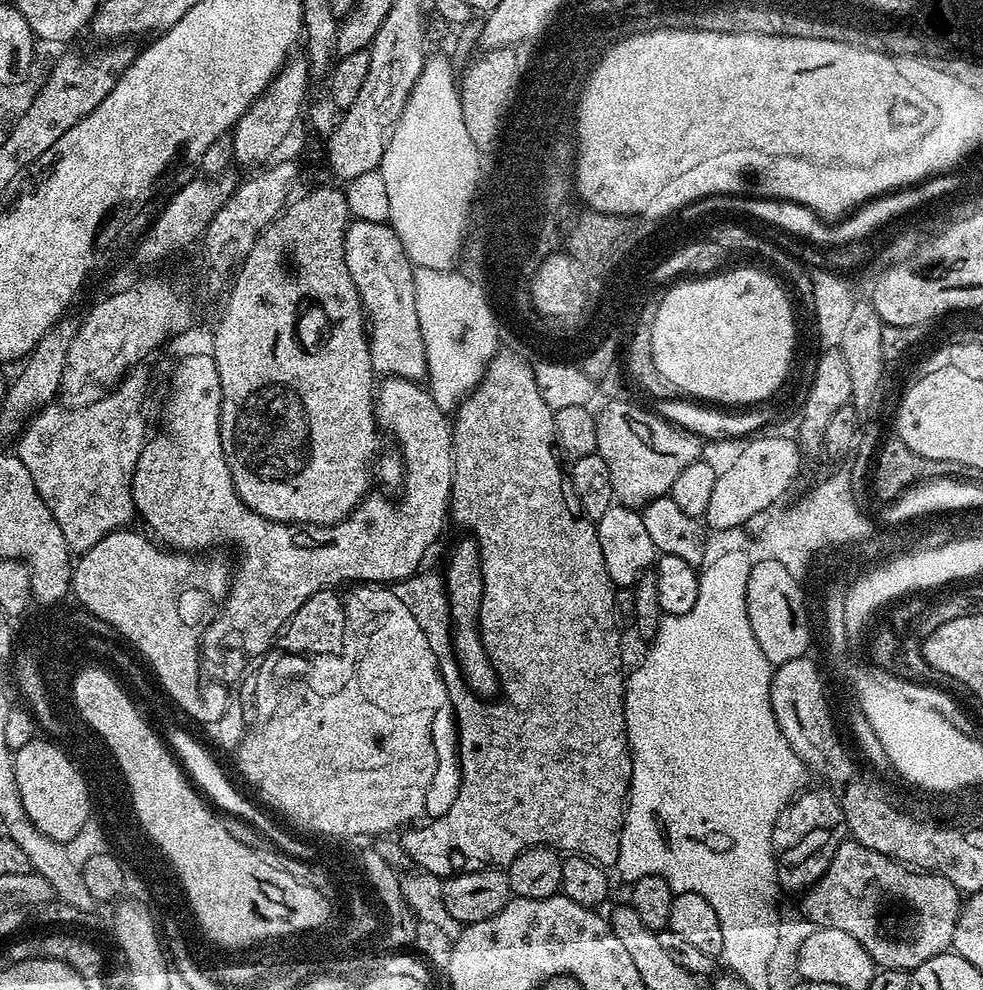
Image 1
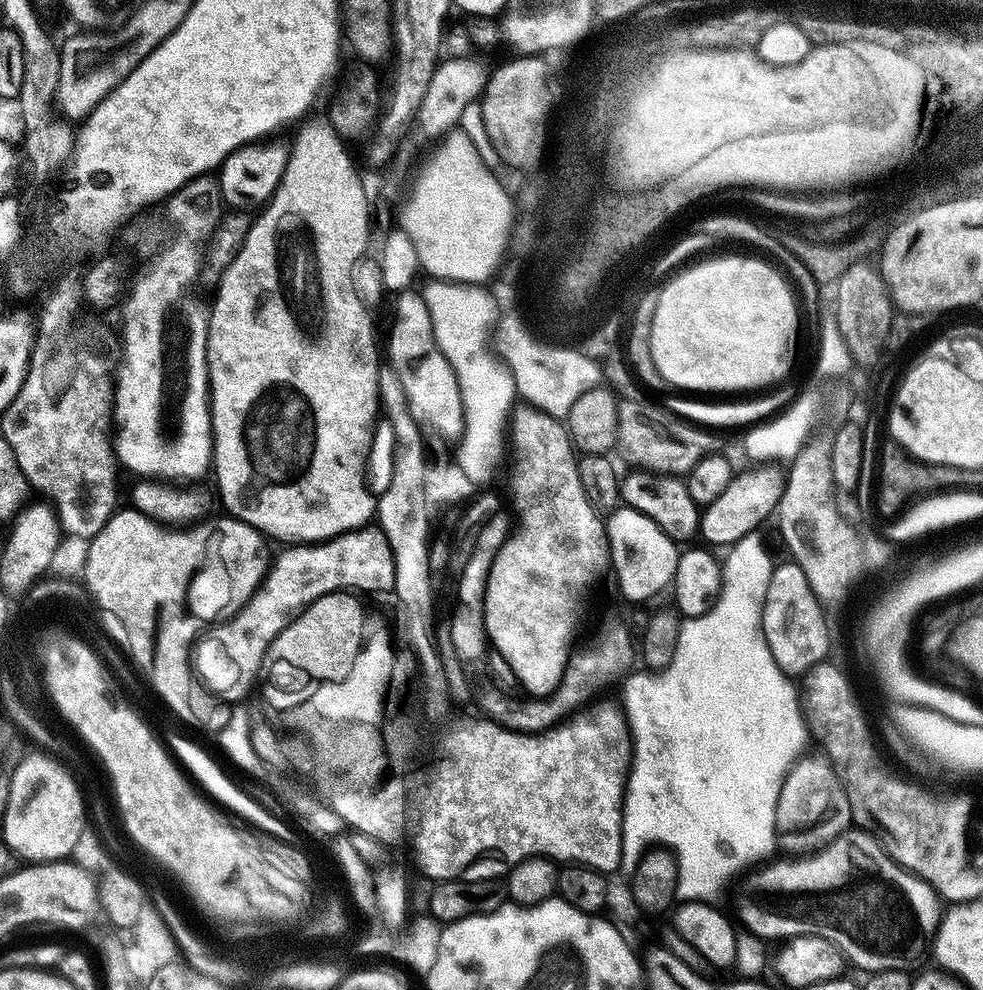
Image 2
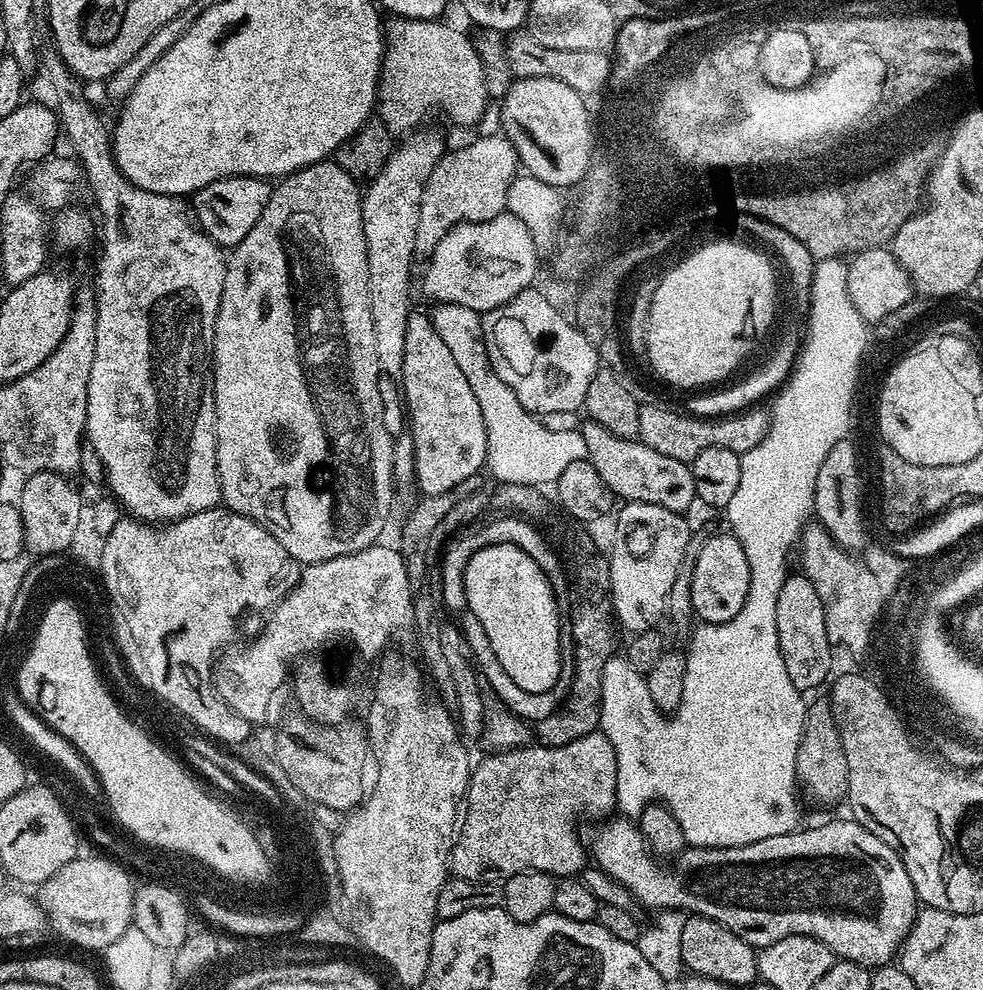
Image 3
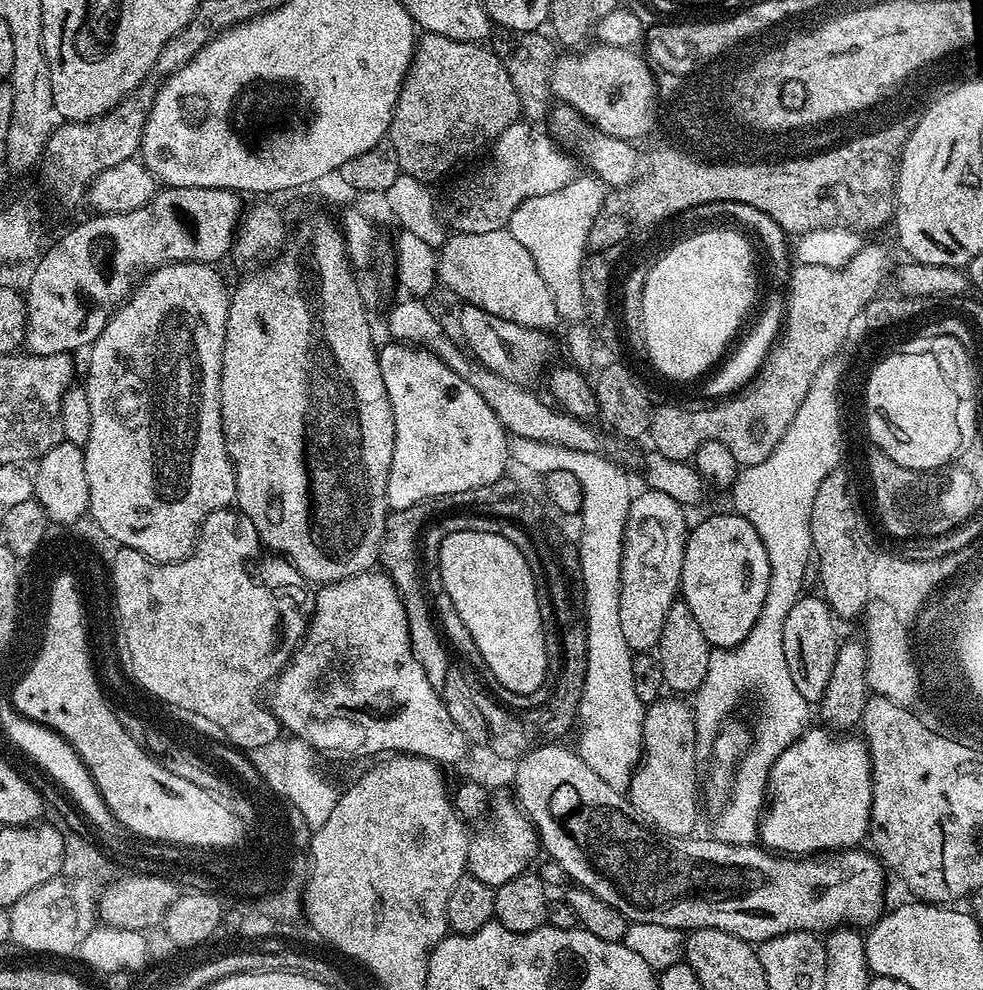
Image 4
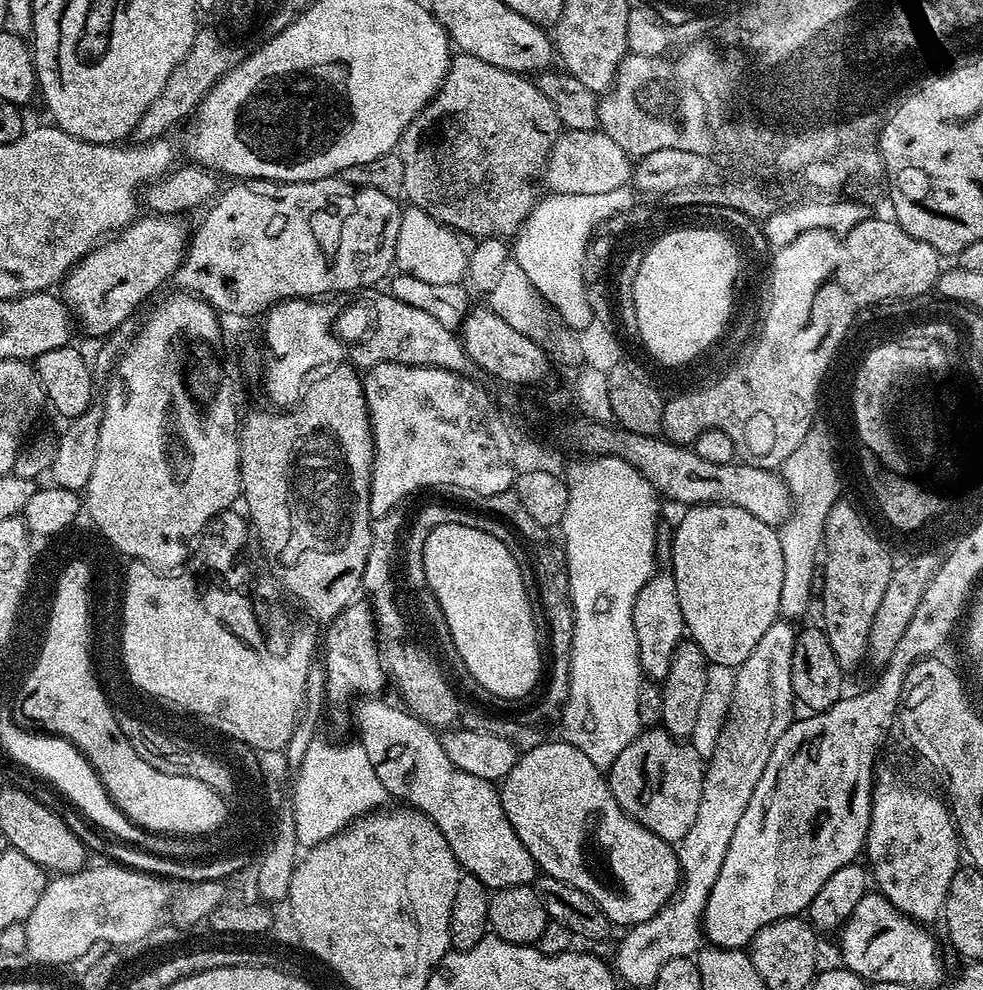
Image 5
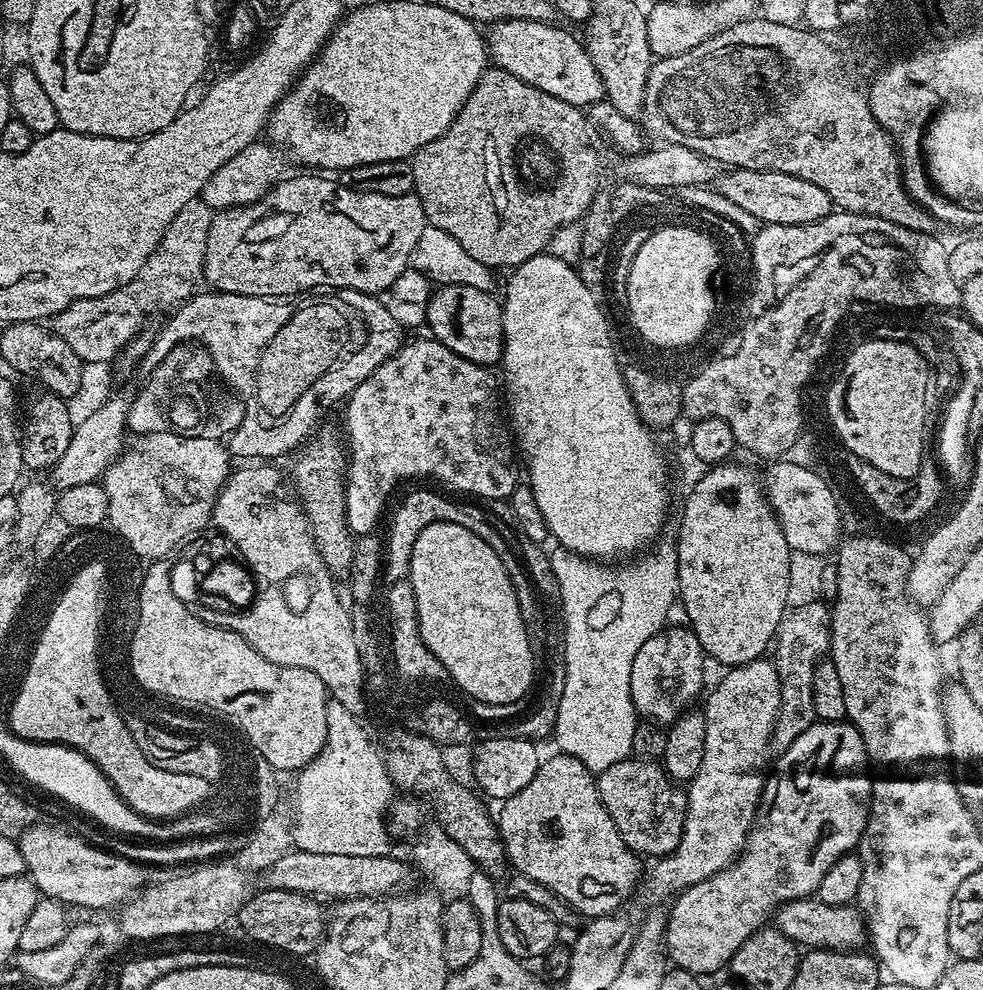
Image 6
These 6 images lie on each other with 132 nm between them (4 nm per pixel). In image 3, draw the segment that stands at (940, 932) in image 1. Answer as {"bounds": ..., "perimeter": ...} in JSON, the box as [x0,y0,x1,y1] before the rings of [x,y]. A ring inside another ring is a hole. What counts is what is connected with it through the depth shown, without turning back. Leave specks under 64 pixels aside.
{"bounds":[590,818,918,970],"perimeter":[[[851,818],[832,820],[829,824],[820,824],[817,828],[806,829],[805,832],[803,830],[787,832],[781,836],[762,838],[758,842],[750,842],[749,844],[734,846],[733,848],[698,848],[688,846],[669,863],[672,864],[669,868],[664,865],[667,863],[657,859],[652,849],[649,848],[648,841],[641,834],[639,827],[631,819],[612,819],[605,819],[601,823],[605,824],[593,834],[592,844],[590,840],[590,856],[591,859],[592,856],[596,859],[593,860],[595,867],[600,868],[610,879],[616,880],[633,895],[637,905],[644,907],[645,904],[648,908],[654,908],[653,910],[679,909],[688,914],[705,916],[722,926],[726,926],[726,930],[738,934],[738,938],[742,938],[757,950],[770,946],[787,936],[809,936],[810,938],[818,938],[818,942],[826,942],[826,946],[830,946],[830,950],[841,961],[849,964],[859,964],[869,970],[875,970],[883,965],[893,963],[897,959],[900,949],[904,947],[904,940],[910,934],[910,930],[916,922],[918,915],[916,891],[910,882],[910,874],[906,874],[906,866],[900,861],[899,852],[890,850],[890,846],[886,846],[886,842],[882,842],[882,838],[874,838],[874,834],[870,834],[870,830],[866,830],[861,824],[857,824]]]}

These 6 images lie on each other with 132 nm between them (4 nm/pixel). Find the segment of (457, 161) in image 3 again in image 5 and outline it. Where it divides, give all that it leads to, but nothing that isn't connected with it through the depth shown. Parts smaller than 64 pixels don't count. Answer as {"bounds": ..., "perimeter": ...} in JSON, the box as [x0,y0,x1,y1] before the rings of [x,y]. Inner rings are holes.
{"bounds":[544,129,634,194],"perimeter":[[[599,129],[566,130],[556,138],[544,168],[548,190],[555,194],[601,194],[627,185],[634,175],[632,158]]]}

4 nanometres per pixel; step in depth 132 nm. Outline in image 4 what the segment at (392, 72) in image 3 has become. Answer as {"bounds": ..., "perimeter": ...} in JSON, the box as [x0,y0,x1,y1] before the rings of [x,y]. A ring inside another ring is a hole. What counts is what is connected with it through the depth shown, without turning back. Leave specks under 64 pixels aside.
{"bounds":[386,32,521,182],"perimeter":[[[424,32],[417,39],[412,65],[400,87],[386,137],[387,143],[394,146],[394,154],[398,154],[401,173],[413,175],[423,182],[436,180],[446,175],[463,156],[479,148],[487,149],[508,126],[521,119],[518,94],[507,74],[505,61],[484,47],[488,46],[442,38],[442,34],[433,32]]]}

